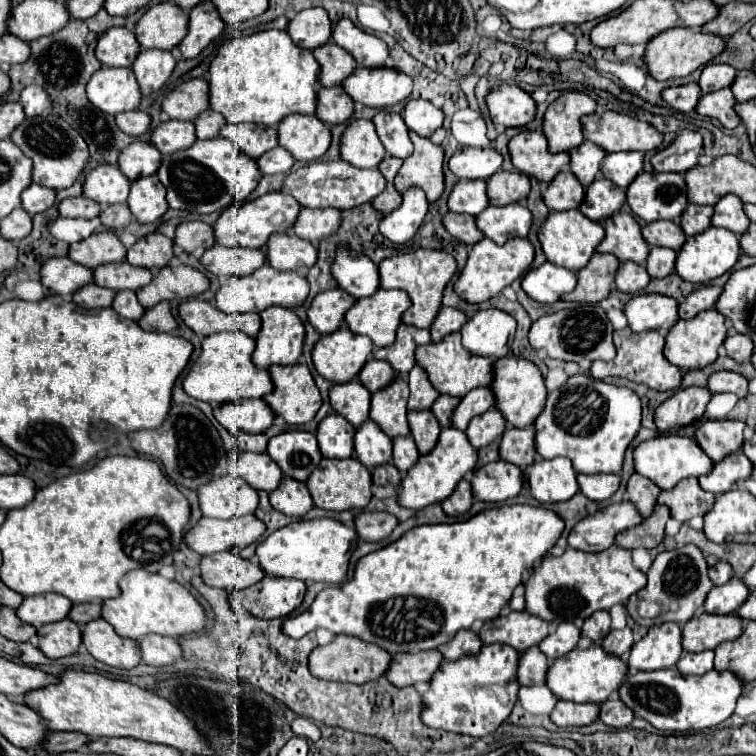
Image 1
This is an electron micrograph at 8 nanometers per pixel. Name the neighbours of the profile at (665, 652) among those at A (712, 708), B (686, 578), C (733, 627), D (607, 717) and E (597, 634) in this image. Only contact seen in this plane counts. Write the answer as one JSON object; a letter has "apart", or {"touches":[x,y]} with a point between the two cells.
{"A":{"touches":[651,670]},"B":{"touches":[666,621]},"C":{"touches":[681,639]},"D":"apart","E":"apart"}

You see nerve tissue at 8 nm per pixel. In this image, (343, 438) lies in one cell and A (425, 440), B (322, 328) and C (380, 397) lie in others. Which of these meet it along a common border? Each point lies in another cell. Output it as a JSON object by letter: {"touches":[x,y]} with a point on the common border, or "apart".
{"A":"apart","B":"apart","C":"apart"}

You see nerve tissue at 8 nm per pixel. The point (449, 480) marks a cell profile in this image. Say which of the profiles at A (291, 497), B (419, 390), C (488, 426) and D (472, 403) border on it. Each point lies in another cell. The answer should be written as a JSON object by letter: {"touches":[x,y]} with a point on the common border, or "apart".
{"A":"apart","B":"apart","C":{"touches":[469,442]},"D":{"touches":[457,428]}}

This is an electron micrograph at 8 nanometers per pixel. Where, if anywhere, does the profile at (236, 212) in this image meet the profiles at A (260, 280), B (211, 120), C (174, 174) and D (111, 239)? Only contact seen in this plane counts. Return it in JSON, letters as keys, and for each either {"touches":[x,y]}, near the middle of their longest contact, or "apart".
{"A":"apart","B":"apart","C":{"touches":[229,206]},"D":"apart"}

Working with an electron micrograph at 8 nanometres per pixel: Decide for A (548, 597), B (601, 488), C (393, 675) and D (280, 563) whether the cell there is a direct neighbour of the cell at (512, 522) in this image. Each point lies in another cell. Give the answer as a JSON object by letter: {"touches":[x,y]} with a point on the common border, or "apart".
{"A":{"touches":[534,567]},"B":"apart","C":{"touches":[414,652]},"D":{"touches":[336,584]}}

